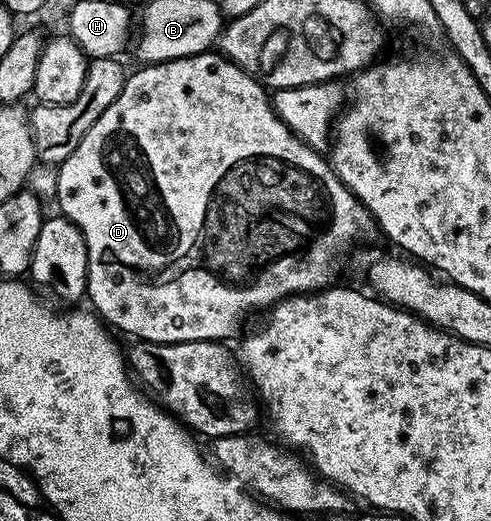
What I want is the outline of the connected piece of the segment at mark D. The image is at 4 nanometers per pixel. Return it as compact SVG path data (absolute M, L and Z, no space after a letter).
M210 51L174 61L160 61L157 65L141 67L138 73L130 72L125 78L119 99L115 99L115 103L111 103L111 107L107 107L99 119L95 119L91 131L83 135L79 147L75 147L75 151L71 151L68 159L57 169L55 205L61 208L58 209L60 216L79 227L87 243L87 297L93 300L92 308L97 316L118 334L130 333L130 338L139 341L221 343L226 340L224 337L236 331L237 324L248 315L249 309L265 311L287 297L308 295L330 288L336 282L333 280L349 248L360 237L375 233L375 222L364 203L335 175L332 164L321 156L318 150L303 143L282 123L281 116L273 109L266 86L237 66L236 61L222 57L220 52Z

